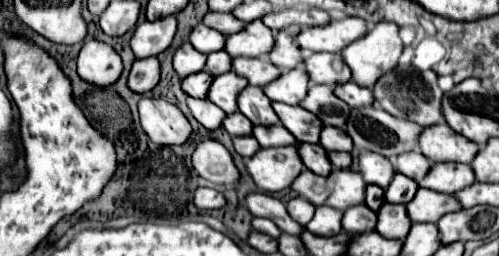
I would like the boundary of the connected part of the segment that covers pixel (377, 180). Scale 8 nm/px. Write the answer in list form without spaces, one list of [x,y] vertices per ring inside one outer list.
[[[360,151],[358,165],[364,181],[372,185],[380,185],[382,189],[386,189],[386,185],[390,183],[390,177],[394,175],[392,163],[386,157],[372,151]]]

